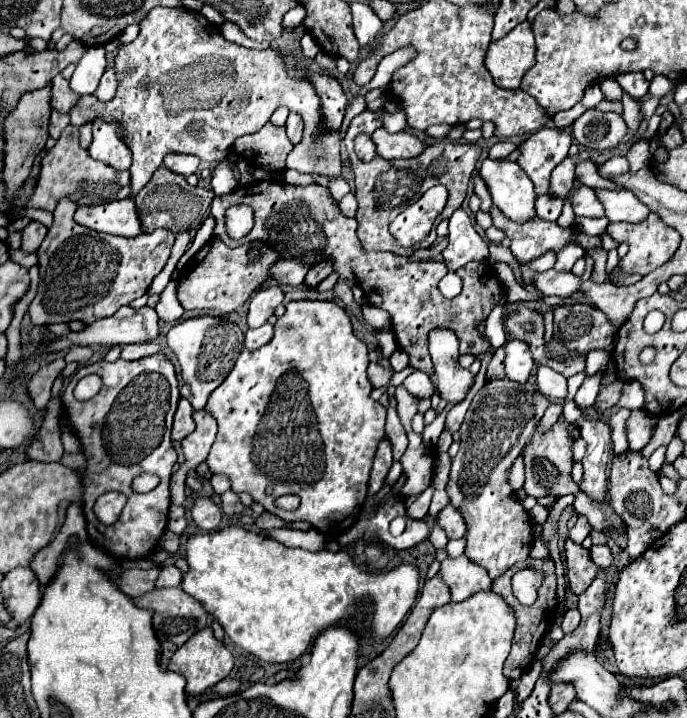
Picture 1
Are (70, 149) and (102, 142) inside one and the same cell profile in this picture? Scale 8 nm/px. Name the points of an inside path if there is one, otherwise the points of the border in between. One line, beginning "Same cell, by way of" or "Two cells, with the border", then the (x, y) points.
Two cells, with the border (88, 149), (89, 155), (93, 159), (108, 163), (119, 171), (130, 170)

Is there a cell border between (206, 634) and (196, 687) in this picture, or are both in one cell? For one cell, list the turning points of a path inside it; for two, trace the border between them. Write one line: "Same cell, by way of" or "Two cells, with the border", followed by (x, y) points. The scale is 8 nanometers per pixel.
Same cell, by way of (196, 646), (192, 681)

